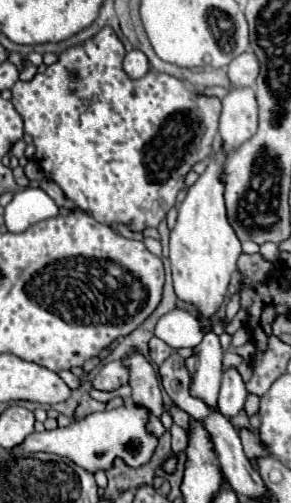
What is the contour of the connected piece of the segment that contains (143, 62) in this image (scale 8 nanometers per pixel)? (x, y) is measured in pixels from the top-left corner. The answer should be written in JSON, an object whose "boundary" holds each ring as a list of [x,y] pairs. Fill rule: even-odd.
{"boundary":[[[131,49],[131,51],[125,55],[123,69],[125,69],[125,73],[127,73],[131,79],[139,79],[139,77],[143,77],[143,75],[149,71],[149,61],[147,61],[145,53],[141,53],[139,49]]]}

